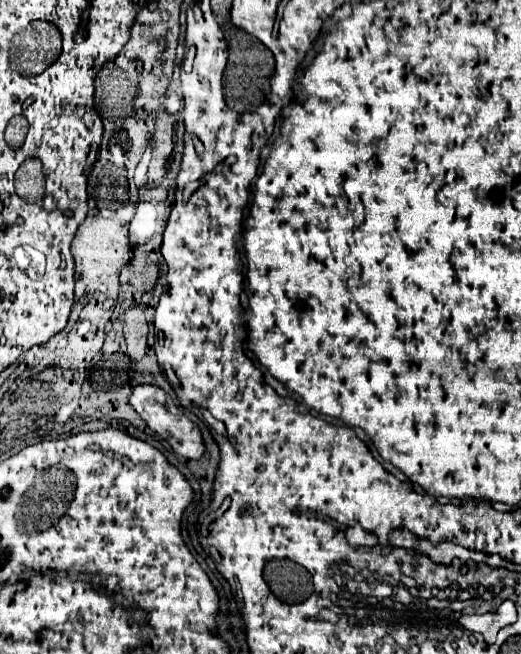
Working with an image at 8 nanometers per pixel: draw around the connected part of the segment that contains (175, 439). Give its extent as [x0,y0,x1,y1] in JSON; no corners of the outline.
[129,384,205,460]

